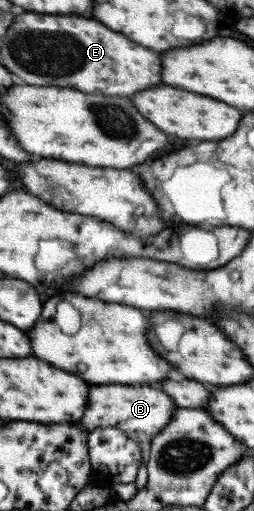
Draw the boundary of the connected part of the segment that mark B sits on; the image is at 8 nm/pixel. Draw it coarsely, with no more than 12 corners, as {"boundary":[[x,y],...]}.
{"boundary":[[91,386],[75,424],[145,443],[173,402],[149,386]]}

